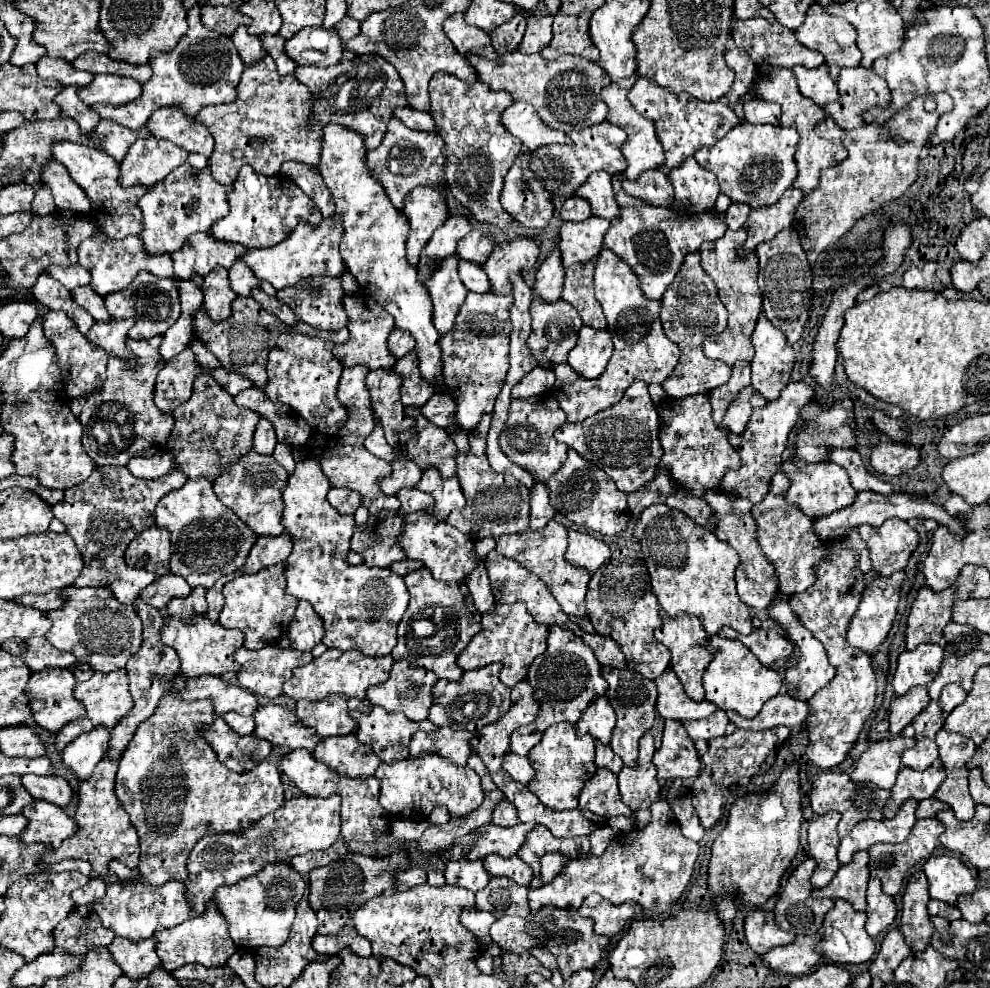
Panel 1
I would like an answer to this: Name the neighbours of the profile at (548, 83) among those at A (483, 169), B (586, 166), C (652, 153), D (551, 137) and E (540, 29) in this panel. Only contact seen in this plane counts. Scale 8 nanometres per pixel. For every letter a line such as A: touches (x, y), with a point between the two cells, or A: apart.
A: touches (497, 90)
B: touches (587, 127)
C: touches (604, 101)
D: touches (540, 117)
E: touches (528, 53)

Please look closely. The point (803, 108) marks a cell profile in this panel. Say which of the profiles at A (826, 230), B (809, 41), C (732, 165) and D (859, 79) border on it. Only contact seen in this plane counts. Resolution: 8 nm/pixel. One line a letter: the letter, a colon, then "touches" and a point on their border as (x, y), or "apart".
A: touches (832, 165)
B: apart
C: touches (796, 148)
D: touches (833, 119)

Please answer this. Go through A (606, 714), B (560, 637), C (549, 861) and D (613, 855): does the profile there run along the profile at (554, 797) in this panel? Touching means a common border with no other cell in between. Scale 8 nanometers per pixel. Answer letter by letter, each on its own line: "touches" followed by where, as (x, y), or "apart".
A: touches (583, 735)
B: touches (546, 729)
C: apart
D: apart

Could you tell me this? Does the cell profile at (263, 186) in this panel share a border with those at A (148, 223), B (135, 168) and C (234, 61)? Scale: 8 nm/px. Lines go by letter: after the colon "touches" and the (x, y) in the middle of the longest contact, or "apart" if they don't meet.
A: touches (228, 209)
B: apart
C: apart

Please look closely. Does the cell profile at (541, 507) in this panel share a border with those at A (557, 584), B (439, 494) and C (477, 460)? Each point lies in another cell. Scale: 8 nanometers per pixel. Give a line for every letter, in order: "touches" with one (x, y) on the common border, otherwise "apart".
A: touches (542, 527)
B: apart
C: touches (529, 509)

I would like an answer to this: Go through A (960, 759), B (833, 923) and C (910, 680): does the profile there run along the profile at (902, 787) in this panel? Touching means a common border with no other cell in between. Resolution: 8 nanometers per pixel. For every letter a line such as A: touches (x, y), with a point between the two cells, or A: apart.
A: touches (945, 776)
B: apart
C: apart

